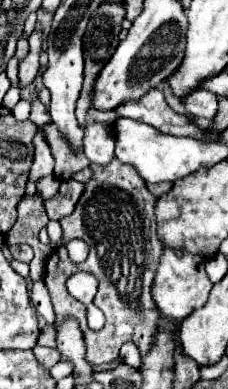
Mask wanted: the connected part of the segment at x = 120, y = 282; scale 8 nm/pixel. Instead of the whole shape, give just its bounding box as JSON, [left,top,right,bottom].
[44,158,162,364]

